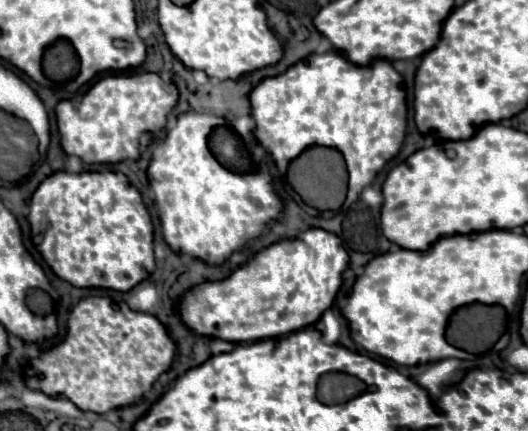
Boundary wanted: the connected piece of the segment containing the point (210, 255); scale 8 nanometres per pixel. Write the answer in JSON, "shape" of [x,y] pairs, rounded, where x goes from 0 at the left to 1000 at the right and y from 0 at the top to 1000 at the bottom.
{"shape":[[[352,258],[337,267],[337,285],[326,304],[314,309],[307,327],[299,327],[288,346],[288,369],[280,383],[280,420],[295,452],[295,480],[299,503],[307,517],[307,545],[314,564],[333,587],[356,587],[371,601],[383,601],[390,610],[413,615],[424,601],[436,596],[439,582],[455,578],[470,555],[481,555],[496,541],[504,522],[523,513],[534,499],[534,471],[527,452],[515,439],[511,406],[496,401],[439,401],[428,387],[420,387],[405,360],[394,346],[394,313],[405,295],[424,290],[428,281],[420,271],[409,271],[402,262],[371,262]]]}

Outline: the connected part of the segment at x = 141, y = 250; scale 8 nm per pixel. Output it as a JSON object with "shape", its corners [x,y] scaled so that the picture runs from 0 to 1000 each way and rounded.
{"shape":[[[110,397],[95,411],[87,411],[72,439],[64,443],[61,462],[57,462],[57,499],[53,499],[53,517],[57,517],[57,536],[61,536],[61,559],[68,568],[68,582],[80,592],[80,601],[95,615],[95,624],[121,652],[136,657],[140,666],[186,666],[186,671],[216,671],[216,675],[246,675],[254,661],[261,661],[265,652],[273,652],[288,629],[292,629],[292,582],[288,582],[288,513],[284,499],[269,471],[265,448],[258,443],[258,434],[246,429],[246,420],[239,415],[239,406],[218,397],[155,397],[152,401],[125,401],[125,397]]]}

